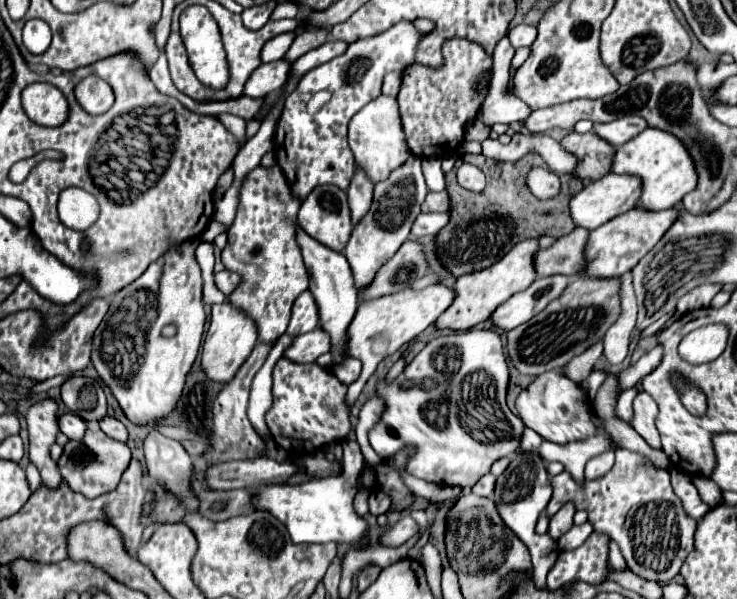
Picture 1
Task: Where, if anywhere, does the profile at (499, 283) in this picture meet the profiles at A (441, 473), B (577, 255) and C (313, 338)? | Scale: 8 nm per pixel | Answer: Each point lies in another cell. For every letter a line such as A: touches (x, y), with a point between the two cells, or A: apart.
A: touches (464, 329)
B: touches (533, 262)
C: apart

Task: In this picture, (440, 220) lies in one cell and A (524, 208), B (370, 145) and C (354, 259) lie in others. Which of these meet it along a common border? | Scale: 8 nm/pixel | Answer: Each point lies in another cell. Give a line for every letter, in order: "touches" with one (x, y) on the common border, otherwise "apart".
A: touches (446, 225)
B: apart
C: touches (413, 222)

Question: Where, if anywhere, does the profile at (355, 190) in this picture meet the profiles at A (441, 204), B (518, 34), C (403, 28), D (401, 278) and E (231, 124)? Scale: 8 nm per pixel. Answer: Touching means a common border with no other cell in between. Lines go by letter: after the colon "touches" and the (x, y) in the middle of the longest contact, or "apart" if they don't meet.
A: apart
B: apart
C: touches (350, 179)
D: apart
E: apart

